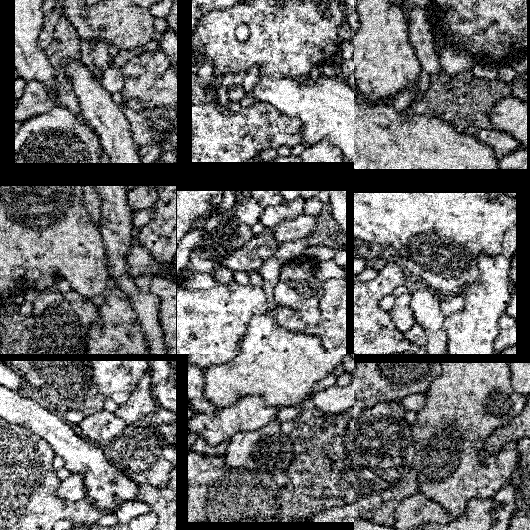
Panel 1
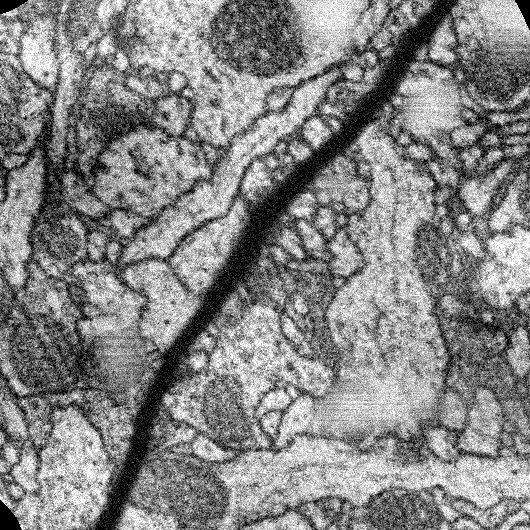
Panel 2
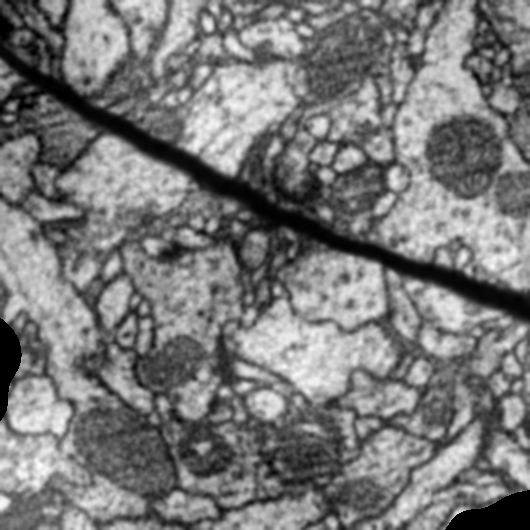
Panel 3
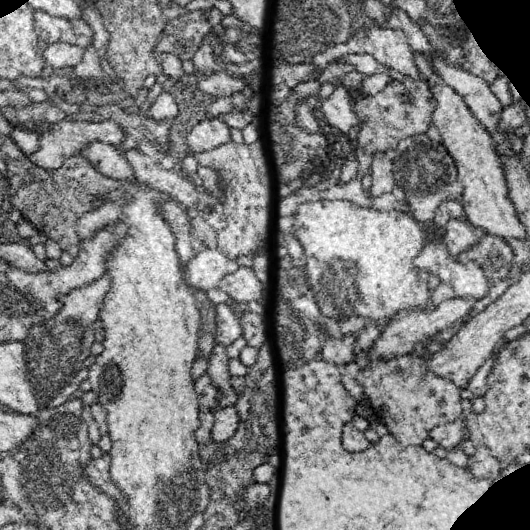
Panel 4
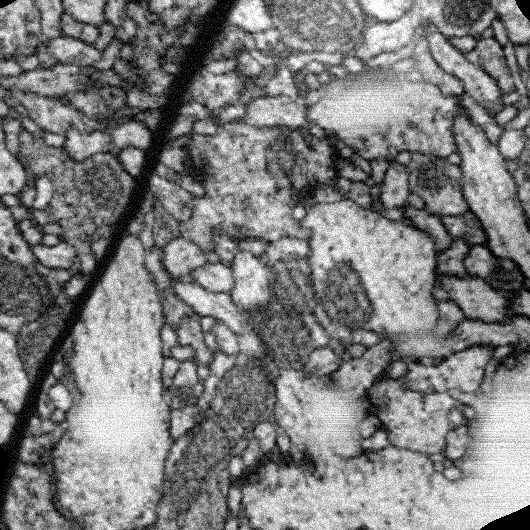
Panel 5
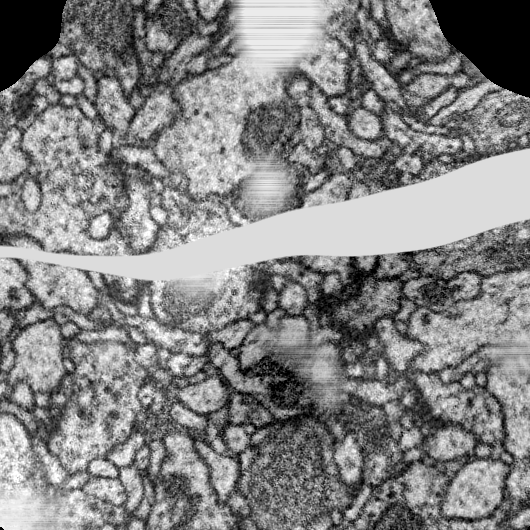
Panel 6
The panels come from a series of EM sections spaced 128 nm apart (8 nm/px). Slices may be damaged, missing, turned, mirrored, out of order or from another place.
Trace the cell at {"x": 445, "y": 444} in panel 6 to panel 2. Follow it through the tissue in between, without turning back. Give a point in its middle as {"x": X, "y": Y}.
{"x": 504, "y": 63}

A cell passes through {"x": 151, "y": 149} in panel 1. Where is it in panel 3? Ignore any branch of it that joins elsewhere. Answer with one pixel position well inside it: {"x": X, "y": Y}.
{"x": 323, "y": 155}

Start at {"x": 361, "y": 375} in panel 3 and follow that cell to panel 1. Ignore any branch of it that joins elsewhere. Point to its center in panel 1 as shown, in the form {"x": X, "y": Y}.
{"x": 250, "y": 413}

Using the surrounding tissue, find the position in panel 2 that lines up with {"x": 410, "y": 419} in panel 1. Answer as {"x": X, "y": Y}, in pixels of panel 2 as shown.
{"x": 177, "y": 446}

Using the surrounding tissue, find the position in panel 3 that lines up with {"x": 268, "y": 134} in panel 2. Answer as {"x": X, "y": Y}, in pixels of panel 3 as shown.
{"x": 383, "y": 211}

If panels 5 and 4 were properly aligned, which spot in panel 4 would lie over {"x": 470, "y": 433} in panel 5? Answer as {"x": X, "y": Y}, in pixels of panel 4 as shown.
{"x": 472, "y": 422}

